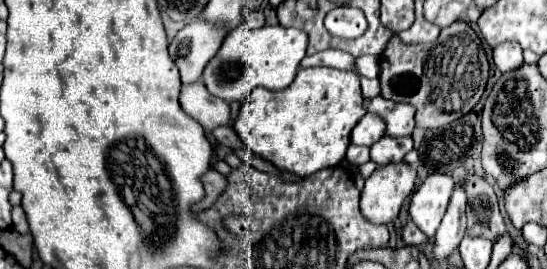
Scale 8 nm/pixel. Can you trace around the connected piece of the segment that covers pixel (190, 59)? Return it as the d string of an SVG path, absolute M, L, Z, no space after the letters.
M200 17L176 33L168 51L180 69L184 85L194 83L202 77L204 67L218 53L224 37L226 31L222 27L216 27Z

